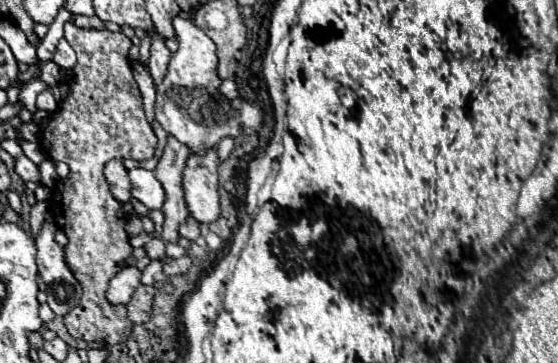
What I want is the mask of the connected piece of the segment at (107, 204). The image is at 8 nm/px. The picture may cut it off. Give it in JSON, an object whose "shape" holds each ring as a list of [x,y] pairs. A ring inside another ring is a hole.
{"shape":[[[65,23],[65,39],[77,53],[77,63],[67,79],[67,95],[63,97],[59,109],[51,115],[51,121],[41,131],[41,145],[45,153],[55,161],[63,161],[69,165],[69,175],[57,181],[53,191],[51,213],[57,225],[63,225],[63,233],[67,235],[69,243],[65,247],[65,261],[75,275],[75,279],[83,287],[81,301],[65,315],[65,325],[71,337],[83,341],[99,341],[103,339],[109,345],[117,345],[131,335],[131,321],[127,319],[127,309],[123,305],[109,305],[105,299],[105,291],[109,279],[113,279],[119,271],[117,263],[127,259],[133,251],[129,245],[129,237],[125,233],[125,213],[123,205],[115,201],[109,193],[109,187],[103,179],[103,165],[115,157],[131,158],[136,161],[151,159],[157,147],[157,137],[143,113],[143,99],[139,93],[137,83],[133,81],[133,69],[129,63],[129,47],[131,39],[123,33],[113,31],[97,31],[97,29],[81,29],[75,23]]]}

